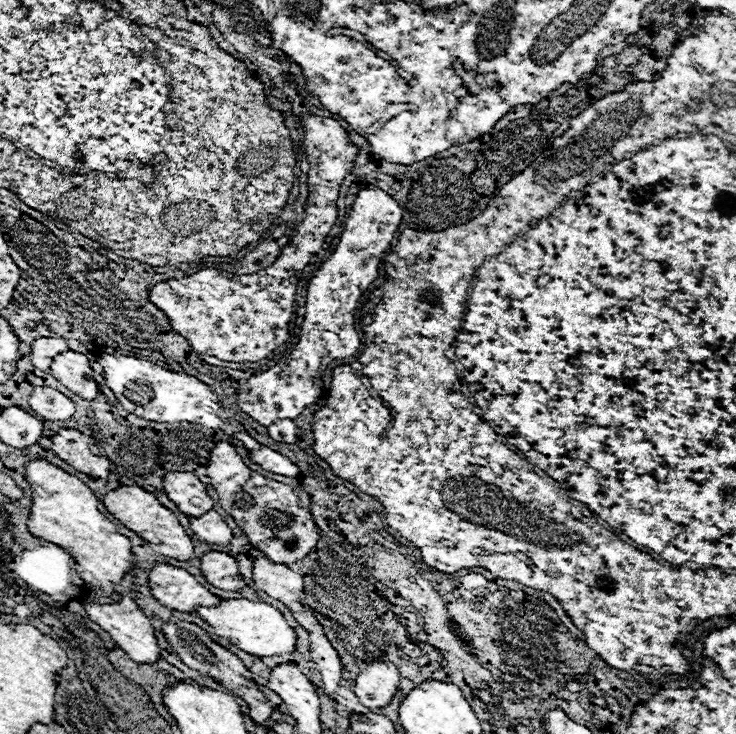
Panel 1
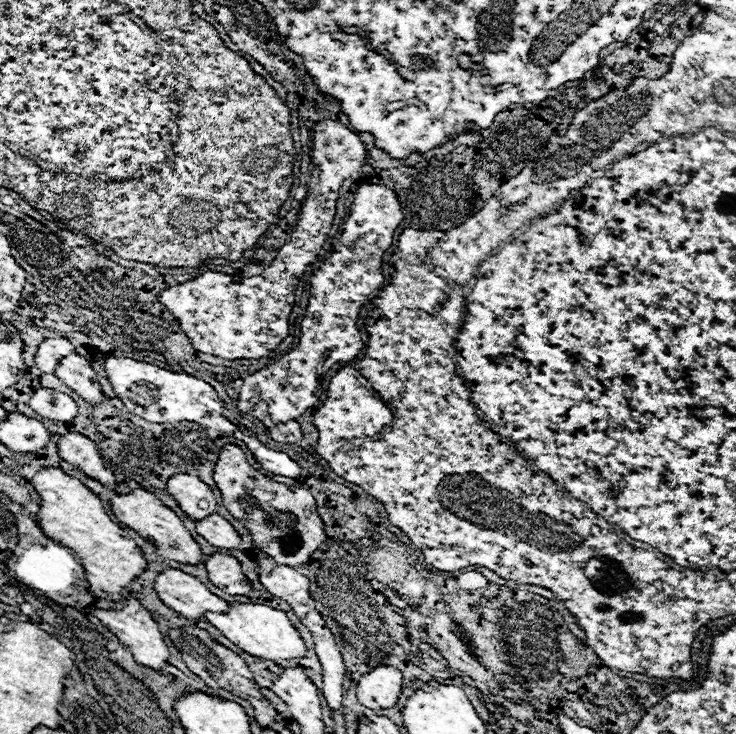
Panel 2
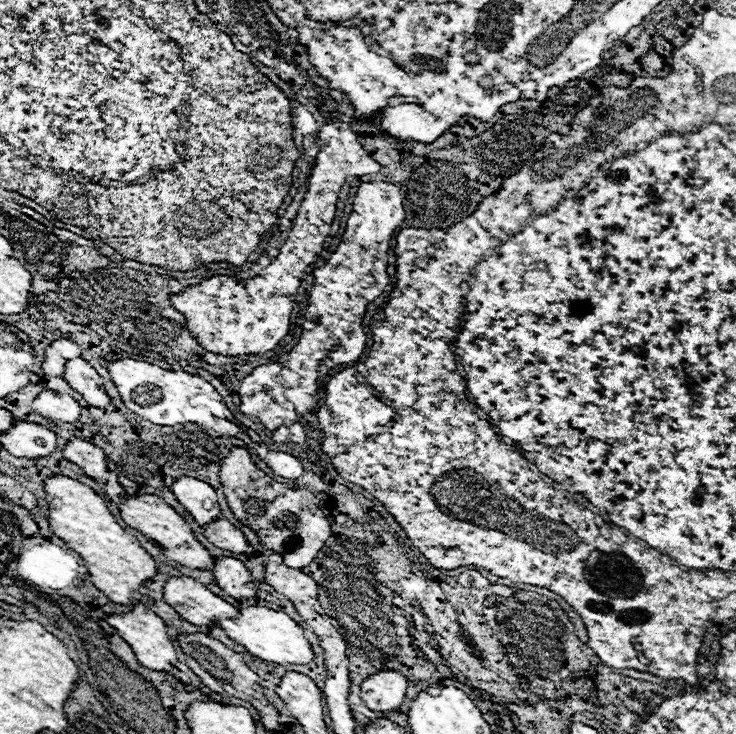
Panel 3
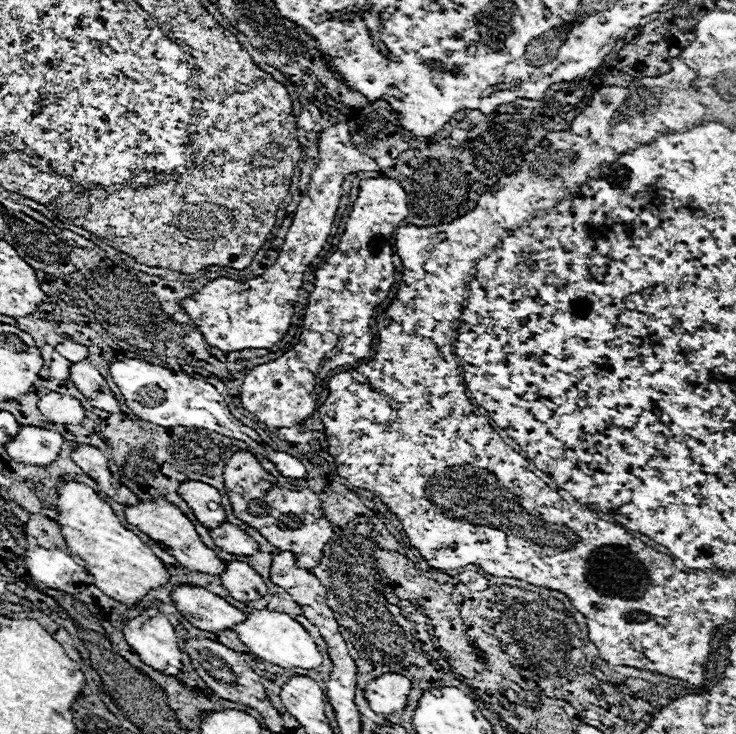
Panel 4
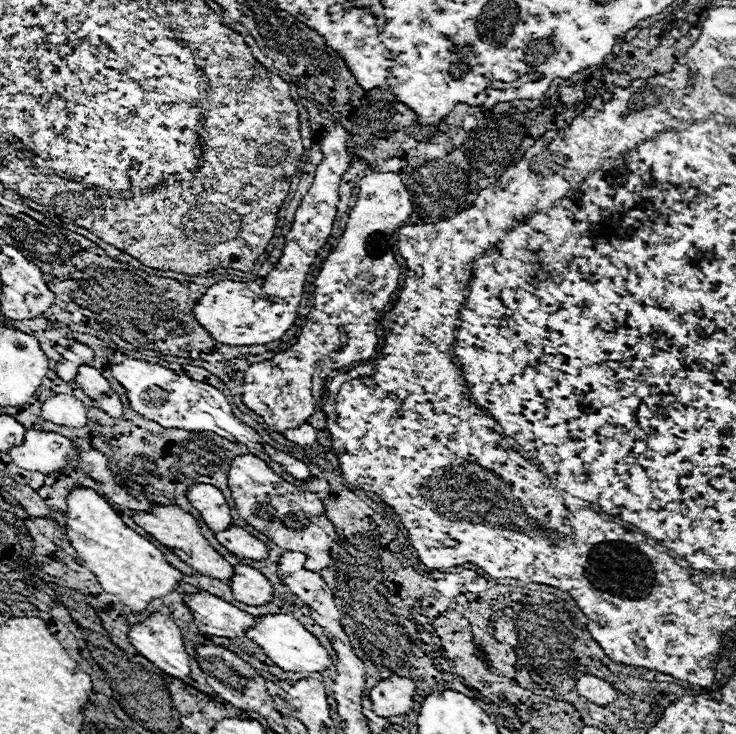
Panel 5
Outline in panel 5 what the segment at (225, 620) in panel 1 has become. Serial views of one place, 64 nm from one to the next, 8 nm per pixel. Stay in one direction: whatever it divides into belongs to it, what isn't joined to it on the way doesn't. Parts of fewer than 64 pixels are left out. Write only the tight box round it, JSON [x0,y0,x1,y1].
[246,614,334,674]

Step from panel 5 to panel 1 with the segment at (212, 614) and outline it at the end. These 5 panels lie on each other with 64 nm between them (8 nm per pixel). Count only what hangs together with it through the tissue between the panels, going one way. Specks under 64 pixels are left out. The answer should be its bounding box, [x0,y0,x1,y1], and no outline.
[148,564,220,614]

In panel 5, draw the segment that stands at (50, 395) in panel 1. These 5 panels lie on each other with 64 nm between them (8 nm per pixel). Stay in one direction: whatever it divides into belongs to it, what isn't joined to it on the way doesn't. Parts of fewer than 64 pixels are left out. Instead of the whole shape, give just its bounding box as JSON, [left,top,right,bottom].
[42,394,88,428]

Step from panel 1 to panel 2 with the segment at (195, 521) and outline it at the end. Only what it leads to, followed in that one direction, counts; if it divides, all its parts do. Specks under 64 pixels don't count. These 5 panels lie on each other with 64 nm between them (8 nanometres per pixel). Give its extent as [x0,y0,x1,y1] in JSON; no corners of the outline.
[196,514,242,550]

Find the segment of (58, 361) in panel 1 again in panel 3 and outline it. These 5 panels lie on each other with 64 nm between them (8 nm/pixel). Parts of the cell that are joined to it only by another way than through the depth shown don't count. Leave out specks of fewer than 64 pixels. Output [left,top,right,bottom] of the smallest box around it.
[64,358,112,408]

